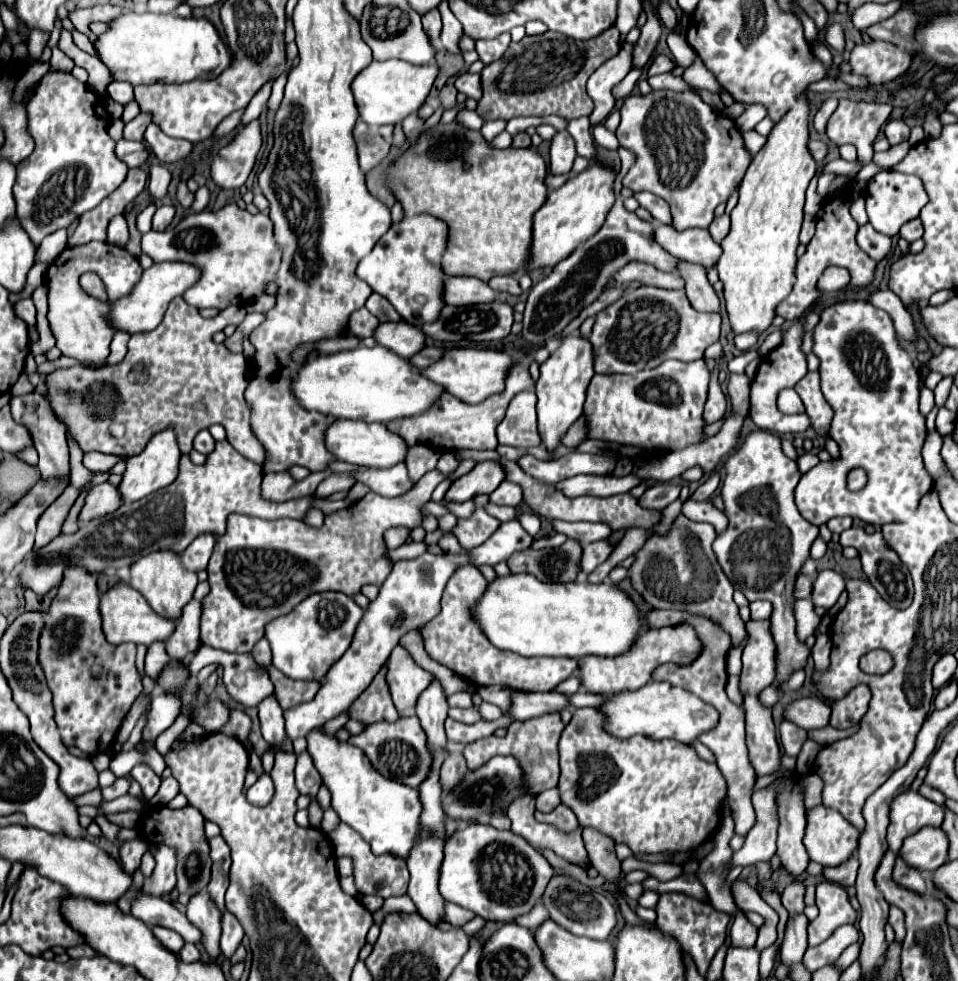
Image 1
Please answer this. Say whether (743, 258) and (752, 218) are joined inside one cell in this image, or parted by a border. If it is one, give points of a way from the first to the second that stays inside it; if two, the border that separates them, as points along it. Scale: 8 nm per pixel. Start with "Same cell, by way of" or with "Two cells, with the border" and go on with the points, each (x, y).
Same cell, by way of (751, 239)

